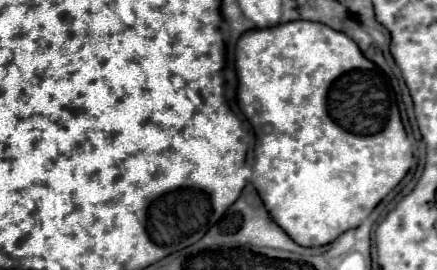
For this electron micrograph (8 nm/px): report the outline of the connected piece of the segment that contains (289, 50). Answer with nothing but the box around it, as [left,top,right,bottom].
[236,21,412,247]

